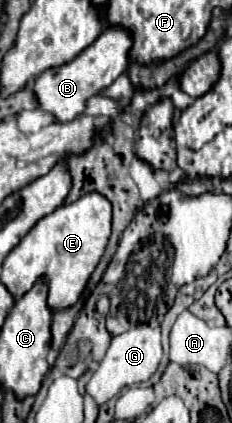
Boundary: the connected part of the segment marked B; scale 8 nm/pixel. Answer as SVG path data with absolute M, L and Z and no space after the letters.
M109 26L101 32L101 36L85 48L73 62L63 64L61 68L51 68L43 72L35 84L33 94L37 98L37 104L43 112L55 116L59 122L69 122L75 116L85 112L87 100L101 94L105 88L109 88L123 72L129 68L129 48L131 48L131 36L127 30L119 26Z

